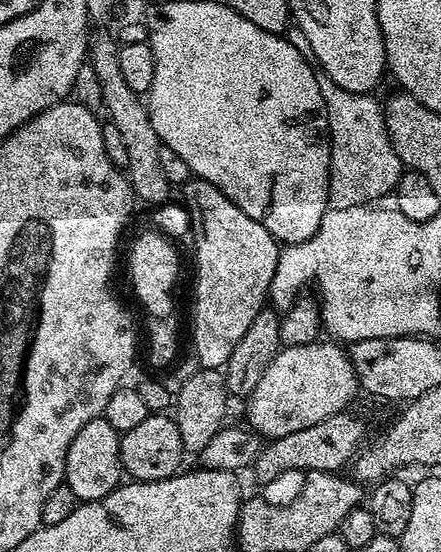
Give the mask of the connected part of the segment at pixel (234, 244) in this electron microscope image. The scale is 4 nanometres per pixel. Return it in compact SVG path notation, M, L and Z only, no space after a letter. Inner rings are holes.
M193 177L182 184L181 191L181 203L191 218L190 234L195 237L195 324L191 327L191 343L200 368L223 369L253 319L268 302L281 247L265 225L253 221L249 213L241 213L241 209L209 181Z

